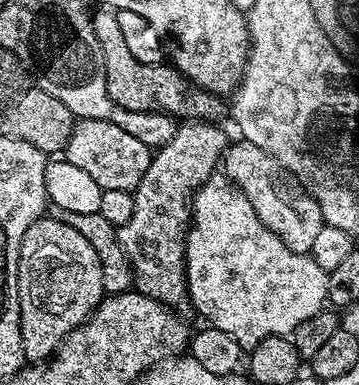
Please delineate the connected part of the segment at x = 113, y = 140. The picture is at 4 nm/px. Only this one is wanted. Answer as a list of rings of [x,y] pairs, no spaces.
[[[80,118],[75,121],[64,151],[67,162],[76,164],[88,172],[102,191],[108,189],[134,191],[140,180],[144,180],[144,172],[148,172],[151,157],[151,147],[140,144],[140,140],[132,136],[132,132],[124,132],[124,128],[108,120],[91,118]]]

